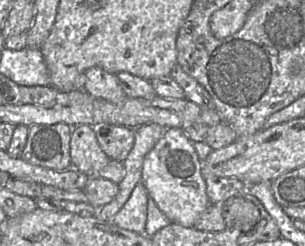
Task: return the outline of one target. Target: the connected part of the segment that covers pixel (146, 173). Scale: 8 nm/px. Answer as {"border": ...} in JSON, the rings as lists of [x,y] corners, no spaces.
{"border":[[[179,128],[167,129],[142,165],[141,183],[159,210],[171,223],[193,228],[200,215],[210,206],[201,162],[193,143]]]}

